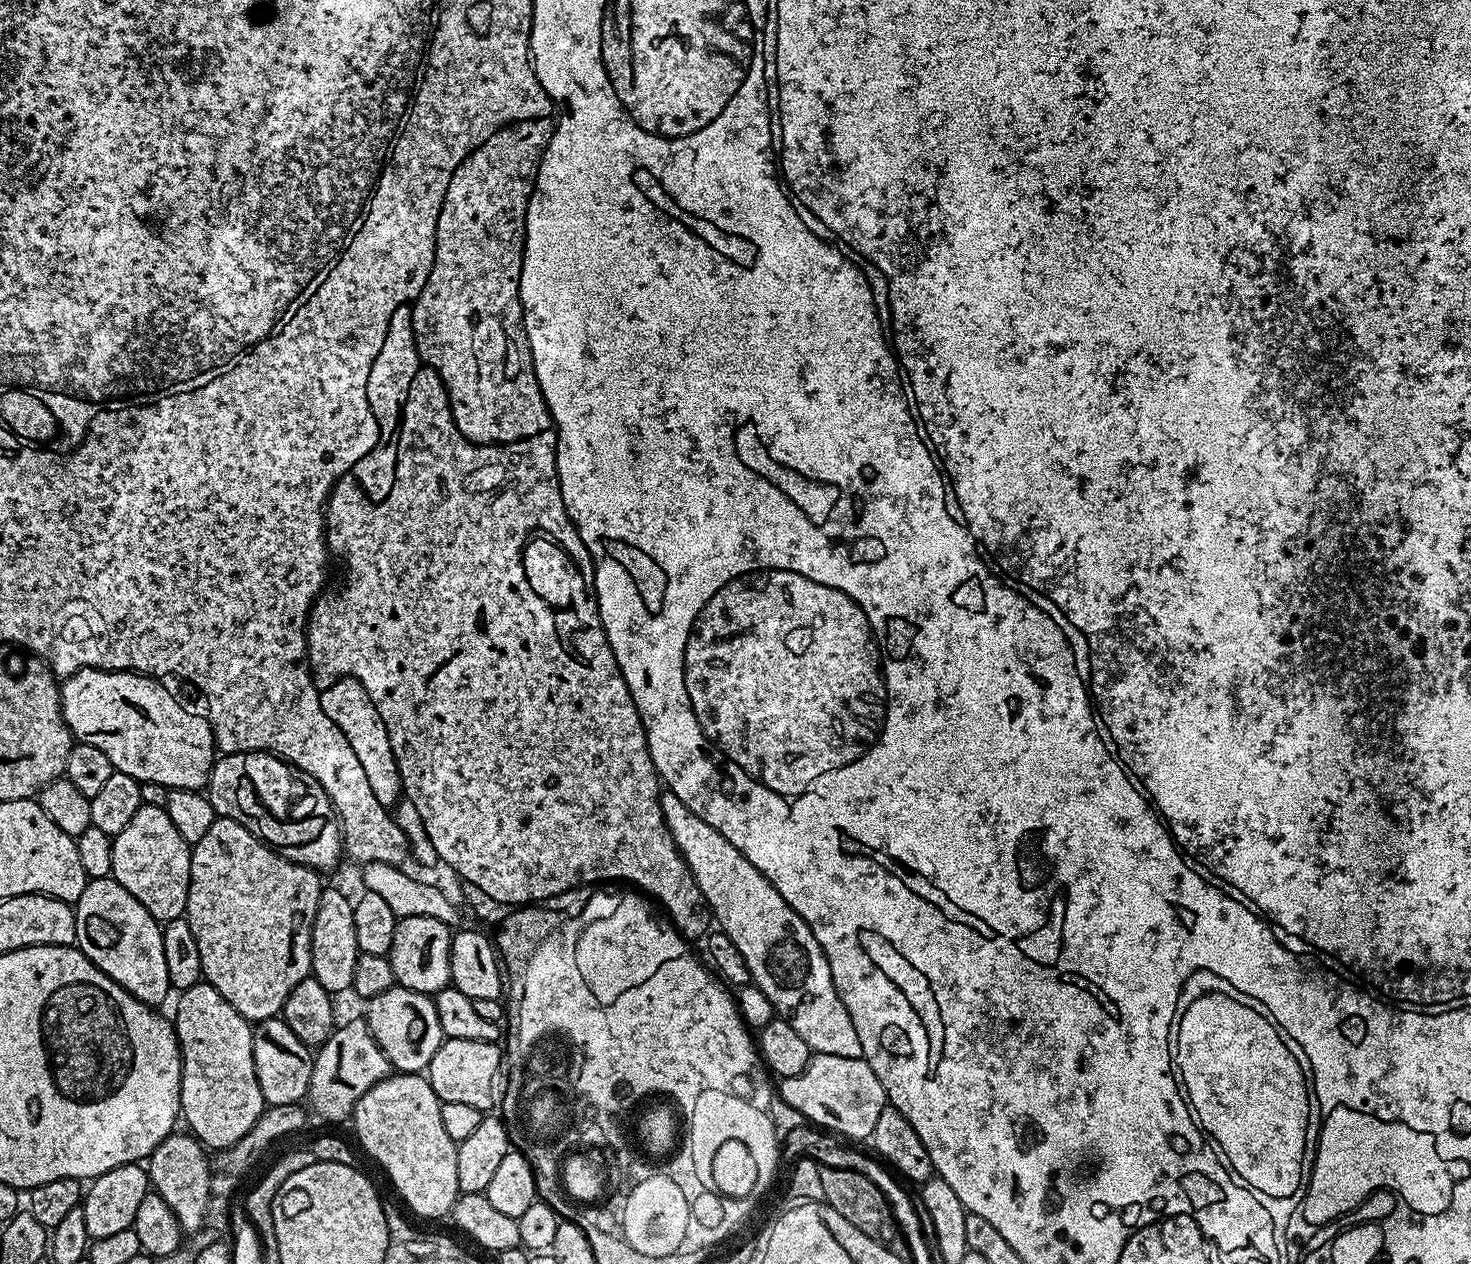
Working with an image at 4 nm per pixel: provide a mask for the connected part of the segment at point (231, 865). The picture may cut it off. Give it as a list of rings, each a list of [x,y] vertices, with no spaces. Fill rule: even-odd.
[[[225,816],[217,818],[214,826],[210,826],[210,831],[199,842],[191,845],[191,849],[186,919],[190,930],[194,930],[194,938],[198,942],[198,954],[202,958],[203,979],[207,983],[213,984],[218,990],[218,994],[222,994],[222,998],[226,998],[226,1002],[230,1002],[230,1006],[234,1006],[234,1010],[238,1010],[238,1014],[242,1014],[249,1022],[279,1017],[283,1013],[286,998],[290,998],[290,990],[294,990],[294,986],[298,986],[298,982],[305,980],[312,970],[312,927],[322,891],[321,873],[315,868],[307,868],[282,858],[276,853],[276,849],[269,848],[253,832],[246,830],[246,826],[242,826]]]

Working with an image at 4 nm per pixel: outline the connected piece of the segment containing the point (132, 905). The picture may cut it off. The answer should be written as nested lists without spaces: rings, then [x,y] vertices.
[[[111,878],[103,880],[89,879],[74,905],[76,913],[75,947],[84,953],[91,964],[98,966],[114,982],[118,982],[134,998],[149,1006],[160,1006],[170,993],[168,975],[166,974],[166,954],[162,950],[164,937],[161,925],[118,881]]]

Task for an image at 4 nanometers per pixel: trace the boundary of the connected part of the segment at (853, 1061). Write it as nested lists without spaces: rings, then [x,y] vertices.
[[[818,1052],[808,1061],[802,1074],[783,1077],[779,1084],[781,1098],[794,1111],[801,1112],[808,1119],[805,1121],[841,1137],[853,1136],[856,1140],[871,1137],[874,1122],[878,1122],[878,1114],[882,1114],[886,1106],[882,1082],[878,1082],[878,1074],[870,1070],[863,1058],[842,1058],[838,1054]]]

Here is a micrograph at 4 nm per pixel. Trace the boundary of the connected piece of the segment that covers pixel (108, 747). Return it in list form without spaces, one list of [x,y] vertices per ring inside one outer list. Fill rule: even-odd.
[[[81,670],[60,684],[60,709],[64,721],[79,743],[98,746],[106,758],[110,758],[113,769],[130,774],[145,784],[160,784],[163,788],[185,788],[200,790],[205,787],[218,759],[216,739],[212,733],[212,722],[207,715],[183,708],[172,697],[168,688],[163,688],[159,679],[138,672],[105,672],[103,670]]]

